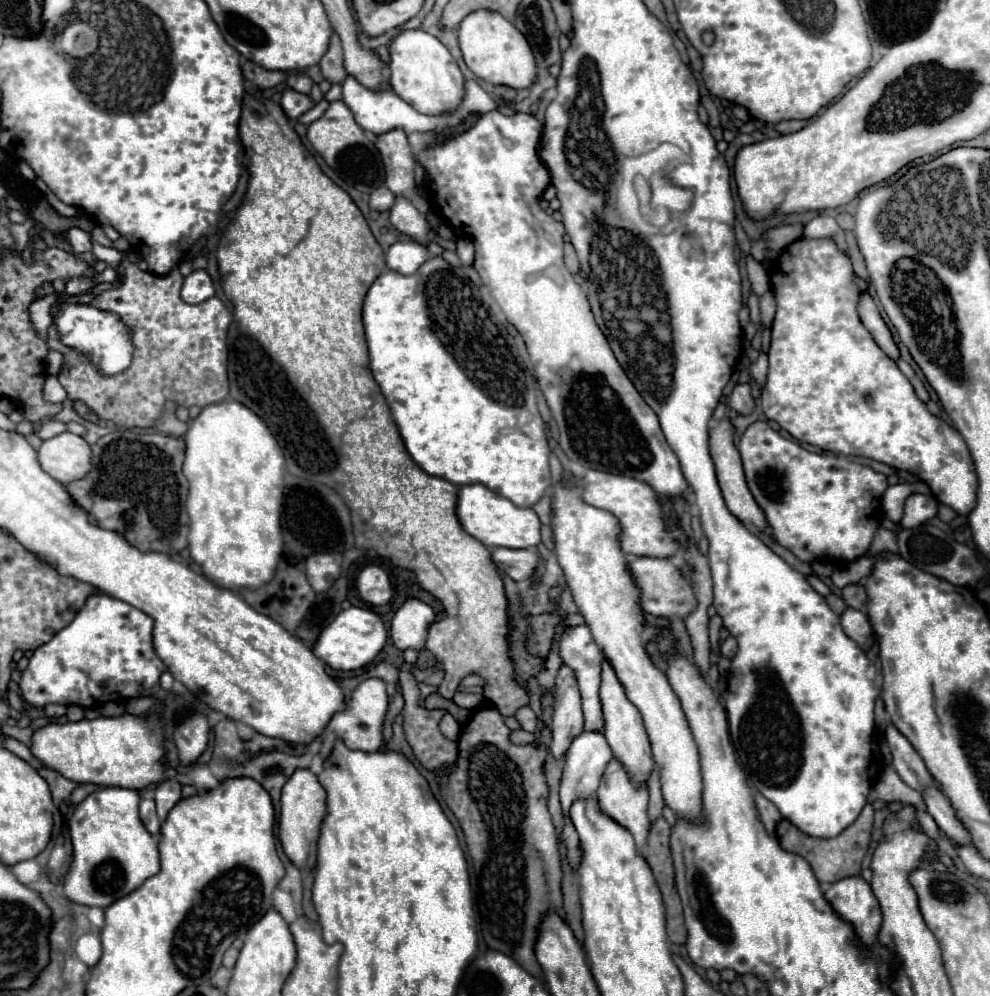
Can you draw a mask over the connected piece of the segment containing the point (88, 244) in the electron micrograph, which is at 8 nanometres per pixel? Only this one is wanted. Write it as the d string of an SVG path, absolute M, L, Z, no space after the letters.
M72 227L70 231L66 231L64 235L58 235L60 241L66 241L72 245L74 253L84 253L84 251L92 251L92 239L88 231L82 231L78 227Z

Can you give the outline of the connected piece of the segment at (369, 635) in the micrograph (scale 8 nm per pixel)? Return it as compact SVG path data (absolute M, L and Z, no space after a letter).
M348 607L340 611L336 619L330 625L326 625L326 629L322 629L312 651L318 659L322 659L336 671L354 671L374 661L374 657L382 651L386 639L388 639L386 627L374 611L362 607Z

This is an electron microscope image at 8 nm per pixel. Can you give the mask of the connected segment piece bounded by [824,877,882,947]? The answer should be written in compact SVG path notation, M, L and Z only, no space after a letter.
M846 877L838 883L832 883L824 897L838 917L852 925L858 939L866 947L876 943L882 913L870 885L862 877Z

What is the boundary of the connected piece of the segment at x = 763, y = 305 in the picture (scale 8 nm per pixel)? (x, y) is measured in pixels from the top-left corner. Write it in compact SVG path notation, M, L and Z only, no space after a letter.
M766 291L766 293L760 297L760 317L762 317L762 325L764 325L764 327L770 327L770 325L772 325L774 313L776 313L774 295L772 295L772 291Z

